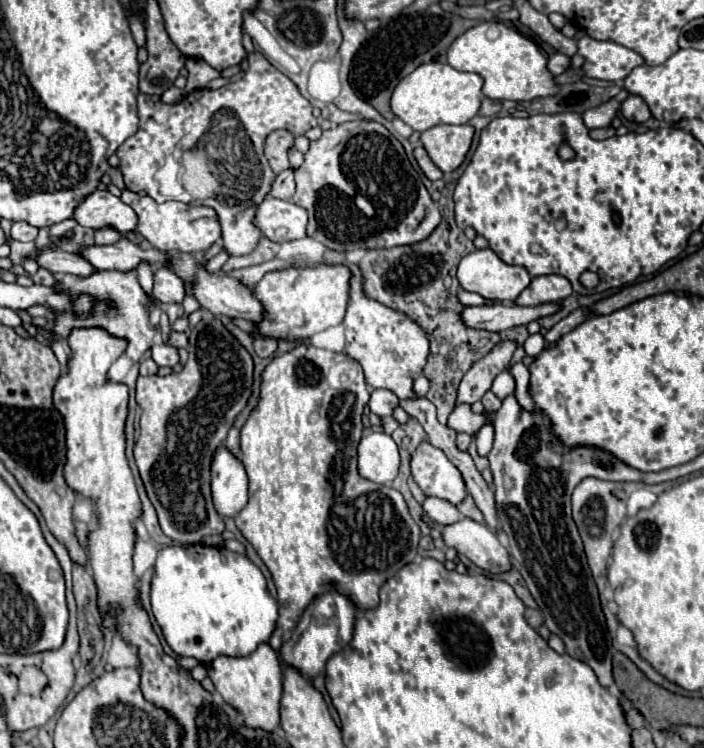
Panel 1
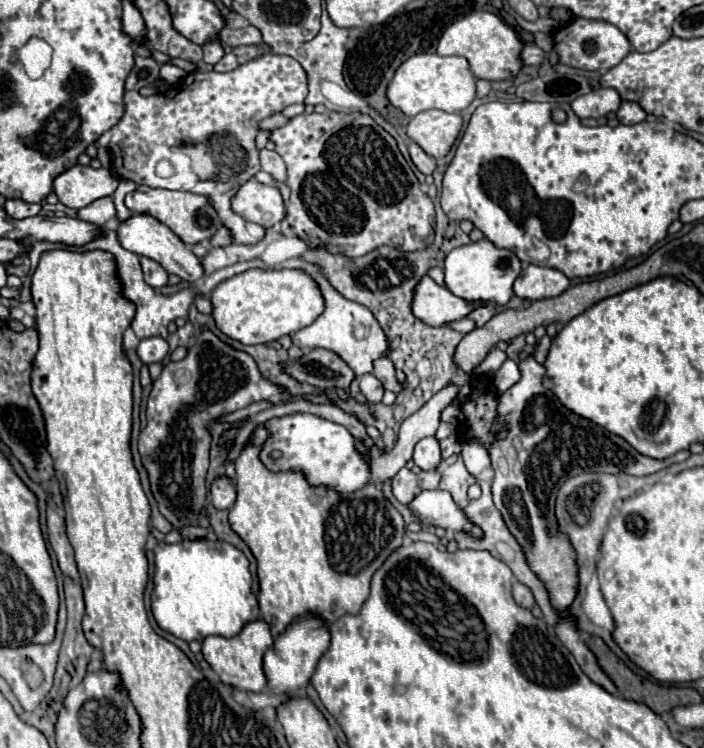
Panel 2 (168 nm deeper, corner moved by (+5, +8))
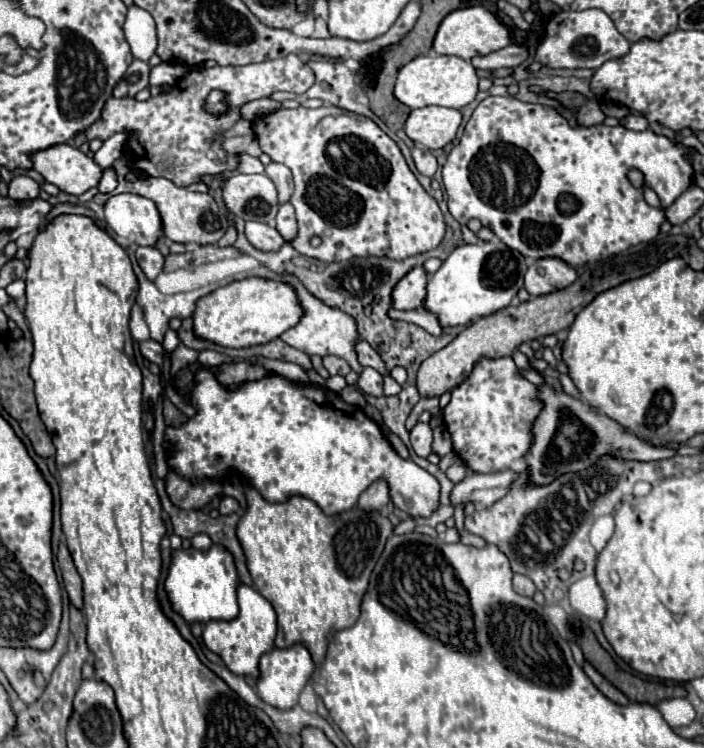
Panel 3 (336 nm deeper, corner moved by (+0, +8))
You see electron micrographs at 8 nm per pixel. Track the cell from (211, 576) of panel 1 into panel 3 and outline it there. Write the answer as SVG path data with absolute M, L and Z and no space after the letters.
M214 544L210 550L174 550L172 566L166 578L166 592L170 596L172 608L184 616L188 624L192 622L208 622L208 620L232 620L238 616L238 572L232 560L232 554Z

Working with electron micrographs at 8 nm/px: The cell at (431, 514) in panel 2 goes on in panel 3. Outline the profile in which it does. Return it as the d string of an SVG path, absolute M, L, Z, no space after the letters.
M200 366L194 372L192 382L190 404L194 406L196 414L178 428L168 426L164 432L164 440L170 444L166 452L168 466L180 478L190 482L202 482L204 478L228 482L236 476L242 484L256 488L266 502L288 502L290 496L302 496L316 502L328 516L350 510L356 506L358 496L372 482L384 480L394 506L410 516L430 516L438 508L438 480L412 460L400 458L384 438L380 426L358 406L346 404L338 392L320 388L316 384L292 382L274 372L268 372L260 380L248 380L236 390L226 390L206 366Z

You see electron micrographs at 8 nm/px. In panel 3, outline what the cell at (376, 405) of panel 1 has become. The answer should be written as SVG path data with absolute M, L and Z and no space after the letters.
M364 368L364 372L360 374L360 380L358 380L358 388L364 394L382 396L382 374L374 368Z

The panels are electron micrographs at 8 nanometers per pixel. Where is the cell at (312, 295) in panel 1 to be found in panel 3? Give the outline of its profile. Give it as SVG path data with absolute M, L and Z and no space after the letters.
M244 278L202 296L192 314L192 330L196 338L218 346L246 348L278 338L286 328L292 328L298 322L298 316L302 316L302 306L288 284L264 278Z

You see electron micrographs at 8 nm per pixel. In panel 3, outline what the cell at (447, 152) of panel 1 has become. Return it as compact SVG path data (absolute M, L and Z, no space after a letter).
M424 106L410 112L404 132L418 146L426 150L438 150L454 140L460 122L462 114L454 108Z

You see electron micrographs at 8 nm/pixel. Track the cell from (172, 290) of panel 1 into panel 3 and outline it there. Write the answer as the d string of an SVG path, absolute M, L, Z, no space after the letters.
M138 246L134 254L136 254L136 260L138 260L138 264L140 264L140 268L142 268L142 272L146 274L148 280L154 280L162 272L164 256L158 252L158 248Z

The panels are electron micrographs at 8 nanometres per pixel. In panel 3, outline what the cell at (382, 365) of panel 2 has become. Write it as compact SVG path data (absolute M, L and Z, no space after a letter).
M358 340L358 342L356 342L356 354L358 354L358 362L360 362L362 366L370 366L370 368L382 372L382 376L388 374L386 368L384 368L384 364L382 364L380 354L378 354L366 340Z

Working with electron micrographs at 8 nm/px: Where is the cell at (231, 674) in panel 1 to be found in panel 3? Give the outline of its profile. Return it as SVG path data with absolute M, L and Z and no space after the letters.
M246 584L238 586L238 604L240 604L240 612L234 620L206 622L202 638L204 638L206 646L224 660L224 664L228 666L230 672L258 678L260 656L274 648L276 612L274 612L272 604L262 594L258 594L252 586L246 586Z

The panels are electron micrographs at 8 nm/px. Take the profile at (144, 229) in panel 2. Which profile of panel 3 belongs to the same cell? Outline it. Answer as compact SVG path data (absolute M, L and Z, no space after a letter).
M110 194L104 202L108 226L122 238L134 236L138 246L154 246L162 236L162 222L152 200L138 194Z

